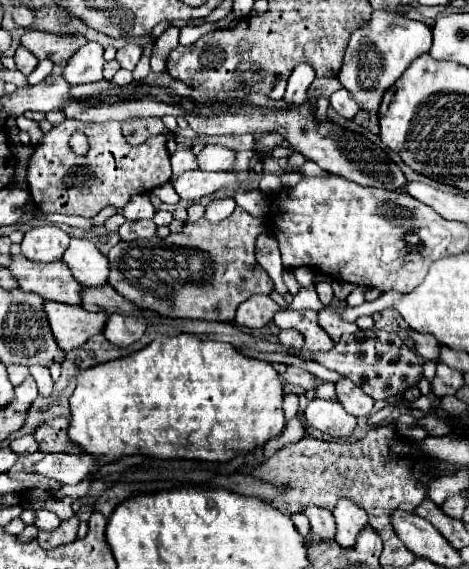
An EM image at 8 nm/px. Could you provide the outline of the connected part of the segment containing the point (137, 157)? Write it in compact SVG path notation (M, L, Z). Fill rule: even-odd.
M63 120L53 126L33 148L27 164L27 182L31 198L41 214L79 214L95 216L105 206L123 208L131 196L163 186L171 178L169 152L165 136L153 136L145 144L127 144L119 122L87 124L79 120ZM73 132L83 132L89 140L89 152L77 156L69 140Z

